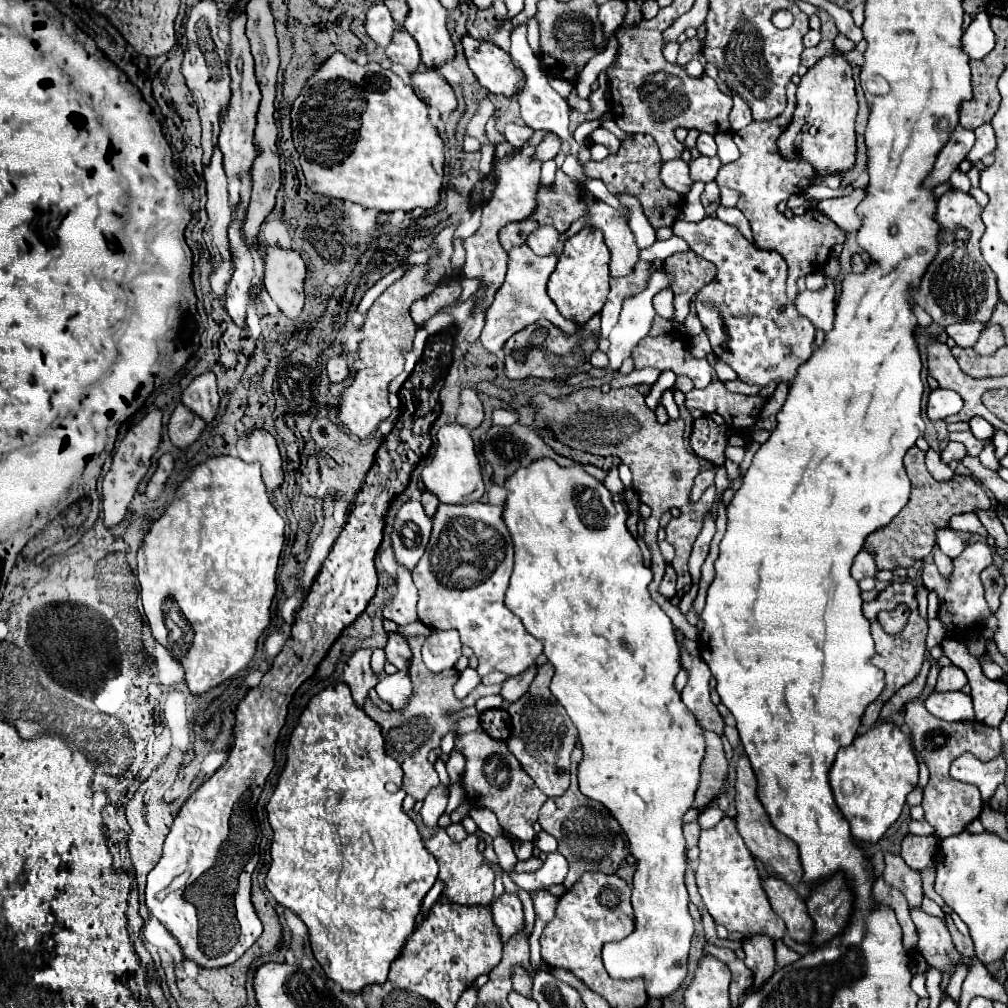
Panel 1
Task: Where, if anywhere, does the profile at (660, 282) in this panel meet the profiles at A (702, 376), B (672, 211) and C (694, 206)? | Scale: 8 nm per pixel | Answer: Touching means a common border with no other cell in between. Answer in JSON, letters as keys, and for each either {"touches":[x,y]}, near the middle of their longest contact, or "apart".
{"A":{"touches":[637,345]},"B":"apart","C":"apart"}

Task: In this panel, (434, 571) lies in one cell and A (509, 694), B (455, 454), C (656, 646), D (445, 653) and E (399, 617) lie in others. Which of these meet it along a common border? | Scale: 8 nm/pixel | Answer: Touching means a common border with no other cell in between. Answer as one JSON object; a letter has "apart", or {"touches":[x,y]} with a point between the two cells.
{"A":{"touches":[521,673]},"B":{"touches":[462,503]},"C":{"touches":[508,585]},"D":{"touches":[453,628]},"E":{"touches":[416,593]}}

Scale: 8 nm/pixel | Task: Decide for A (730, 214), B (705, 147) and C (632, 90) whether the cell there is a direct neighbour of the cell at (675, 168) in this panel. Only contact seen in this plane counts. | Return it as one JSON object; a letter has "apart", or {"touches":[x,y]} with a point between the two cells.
{"A":"apart","B":"apart","C":{"touches":[671,158]}}

